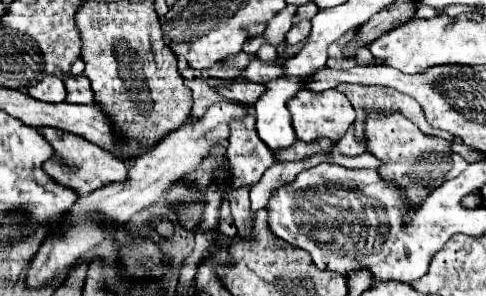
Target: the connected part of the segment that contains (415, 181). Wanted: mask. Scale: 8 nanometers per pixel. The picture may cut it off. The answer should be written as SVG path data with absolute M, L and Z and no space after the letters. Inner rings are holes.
M367 114L367 138L369 138L369 152L379 160L383 160L379 174L387 174L387 178L399 178L411 202L419 202L423 194L433 190L423 186L421 182L451 180L459 176L467 166L467 162L459 154L449 150L451 142L423 134L401 114Z

